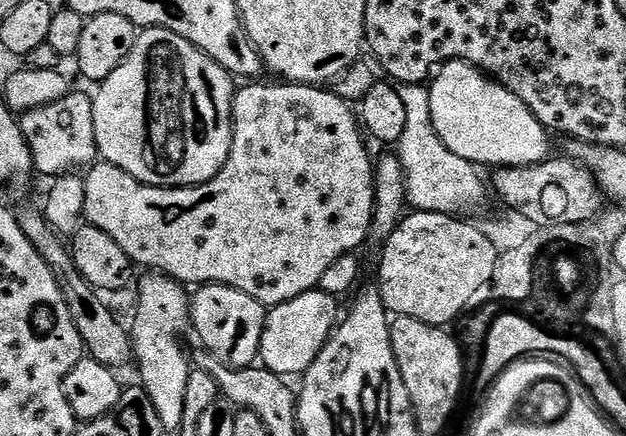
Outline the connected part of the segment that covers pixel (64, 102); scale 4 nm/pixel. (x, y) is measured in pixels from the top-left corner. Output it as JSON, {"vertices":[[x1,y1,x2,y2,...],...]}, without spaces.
{"vertices":[[70,91,63,99,47,103,47,107,35,107,20,114,19,120,23,139,27,139,27,147,31,151,33,168,46,179,84,170,98,160,93,99,88,92]]}

